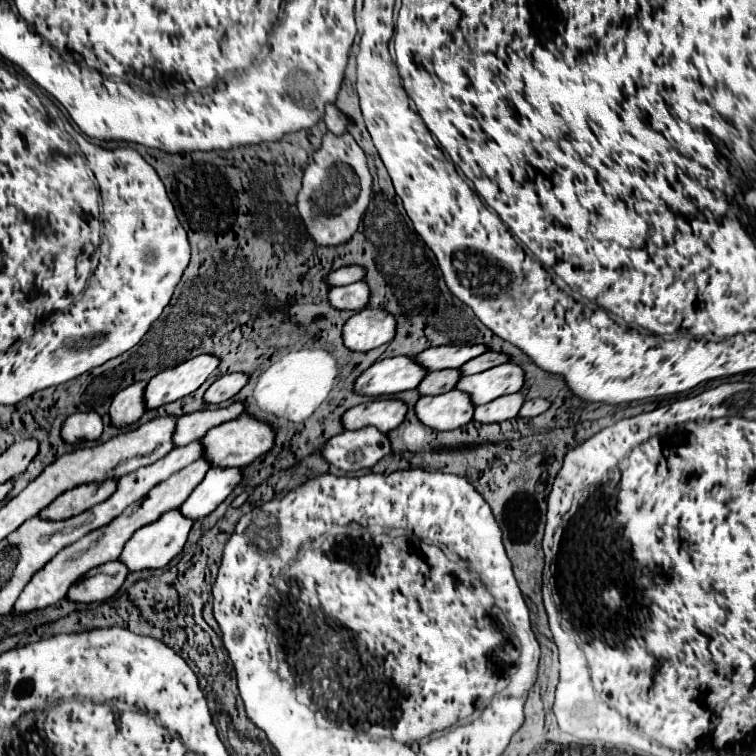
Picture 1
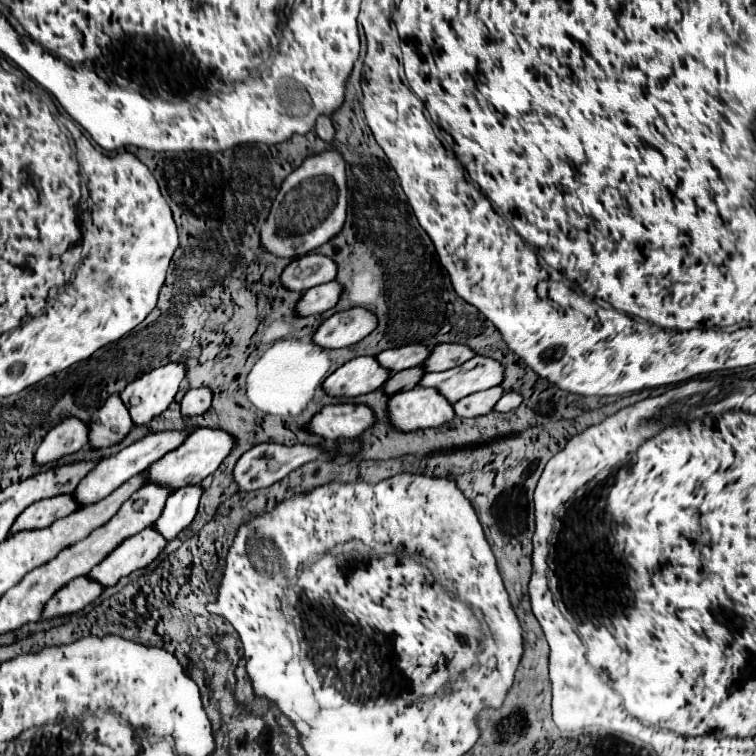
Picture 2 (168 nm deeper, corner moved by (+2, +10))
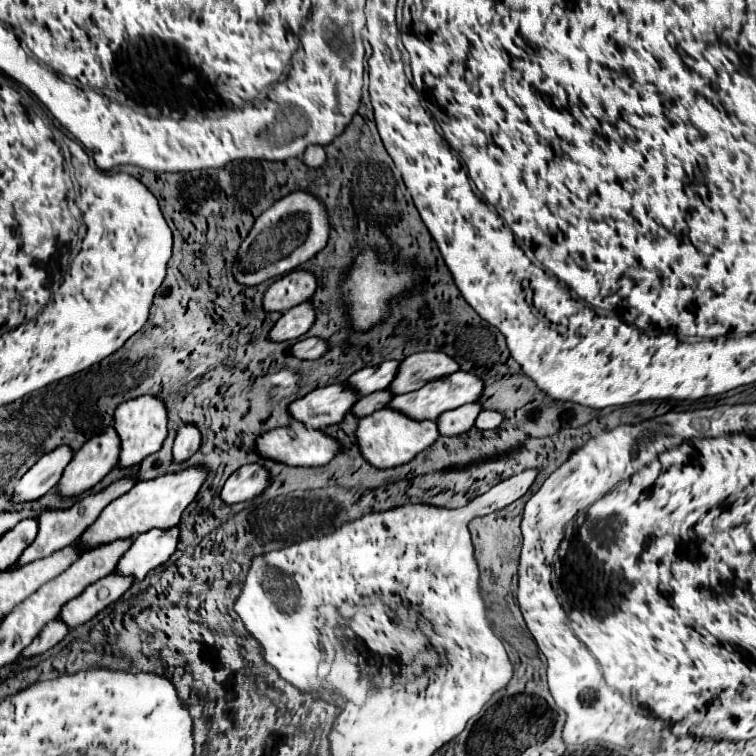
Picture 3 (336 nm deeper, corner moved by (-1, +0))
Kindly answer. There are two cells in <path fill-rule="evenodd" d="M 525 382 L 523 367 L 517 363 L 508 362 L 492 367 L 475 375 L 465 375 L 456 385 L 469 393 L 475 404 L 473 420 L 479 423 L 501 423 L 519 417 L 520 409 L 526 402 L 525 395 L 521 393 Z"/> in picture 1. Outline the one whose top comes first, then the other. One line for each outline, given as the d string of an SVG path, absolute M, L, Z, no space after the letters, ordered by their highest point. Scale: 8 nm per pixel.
M508 362L475 375L465 375L455 388L469 393L477 406L504 395L521 392L524 382L523 367L517 363Z
M521 392L504 395L484 405L475 406L473 420L485 424L512 420L519 417L525 402L525 395Z

